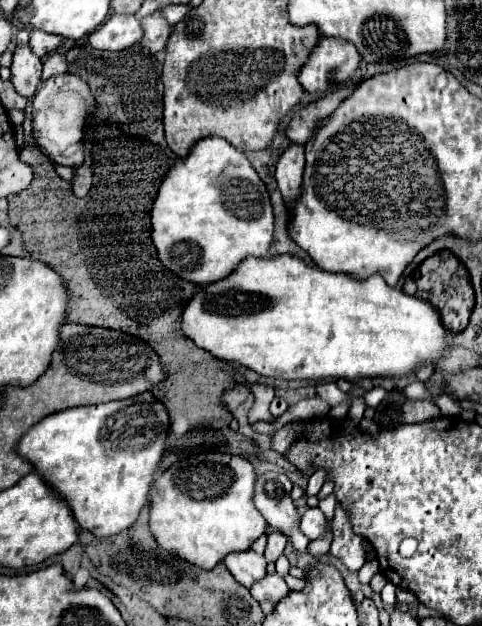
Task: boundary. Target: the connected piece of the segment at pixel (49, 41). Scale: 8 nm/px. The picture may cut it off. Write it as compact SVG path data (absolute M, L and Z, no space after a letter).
M30 30L30 46L40 58L44 58L60 42L62 42L62 36L56 36L56 34L50 34L44 30Z

